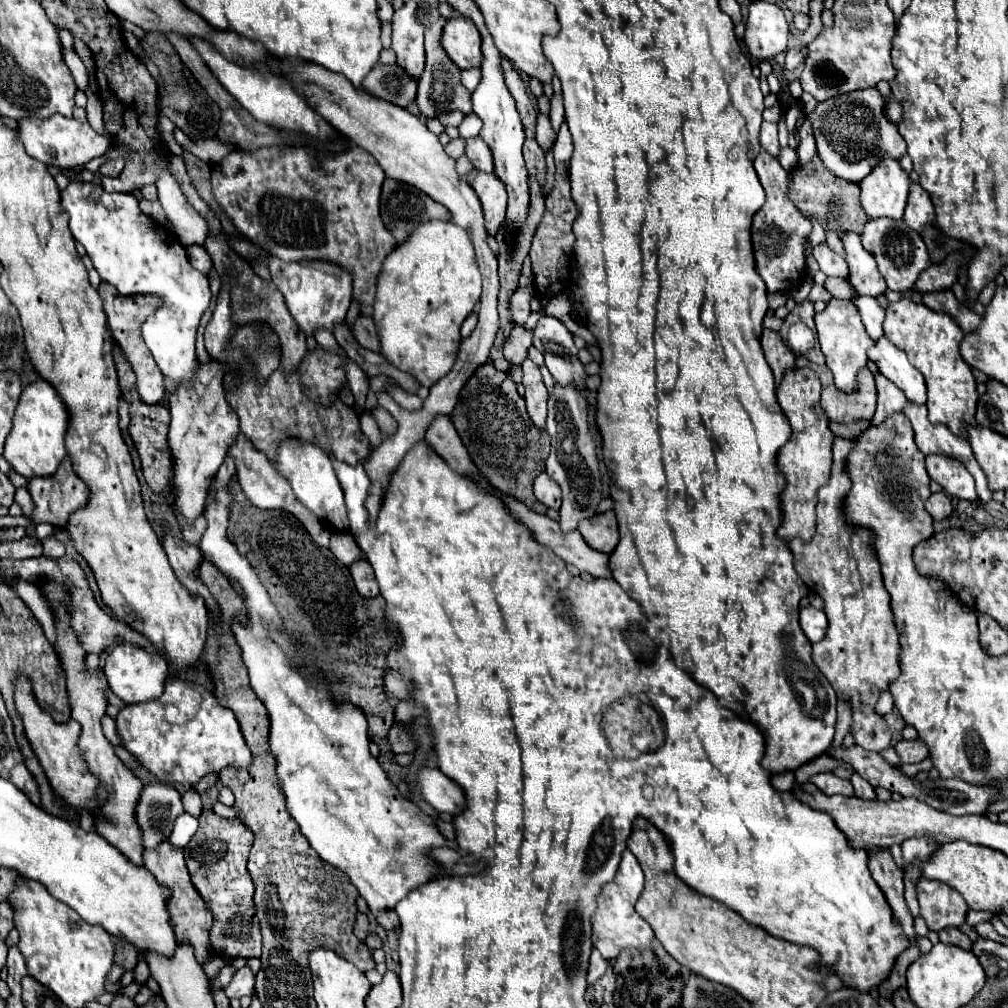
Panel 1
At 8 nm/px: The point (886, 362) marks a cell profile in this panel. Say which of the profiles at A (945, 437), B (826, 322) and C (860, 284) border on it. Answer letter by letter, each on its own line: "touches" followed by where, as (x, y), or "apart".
A: touches (916, 403)
B: touches (868, 349)
C: apart

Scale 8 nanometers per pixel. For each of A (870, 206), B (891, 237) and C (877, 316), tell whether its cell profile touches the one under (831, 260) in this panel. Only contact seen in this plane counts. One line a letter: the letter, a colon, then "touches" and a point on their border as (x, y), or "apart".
A: apart
B: apart
C: apart

